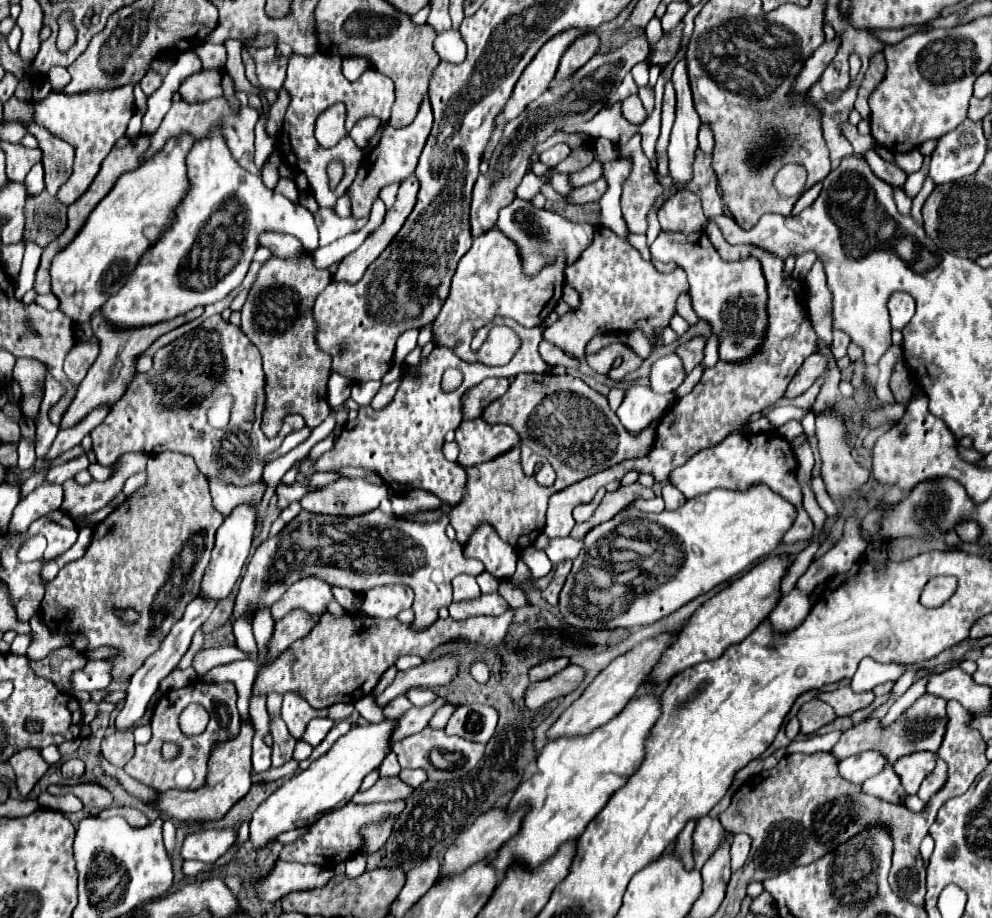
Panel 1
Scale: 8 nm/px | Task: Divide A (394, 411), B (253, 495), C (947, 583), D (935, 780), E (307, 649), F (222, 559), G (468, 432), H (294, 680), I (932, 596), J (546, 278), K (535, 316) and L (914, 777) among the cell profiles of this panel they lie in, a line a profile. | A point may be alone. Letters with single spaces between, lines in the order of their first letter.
A
B
C I
D
E H
F
G
J K
L

